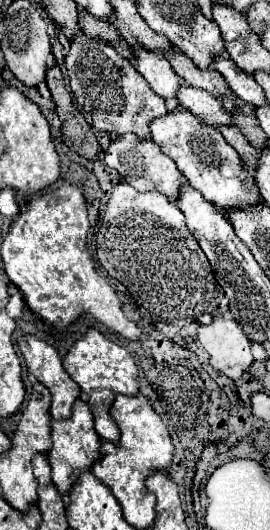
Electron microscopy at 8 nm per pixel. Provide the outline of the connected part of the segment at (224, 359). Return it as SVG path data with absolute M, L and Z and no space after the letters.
M214 316L212 324L198 328L198 340L210 356L210 366L236 380L254 362L250 340L236 320Z

